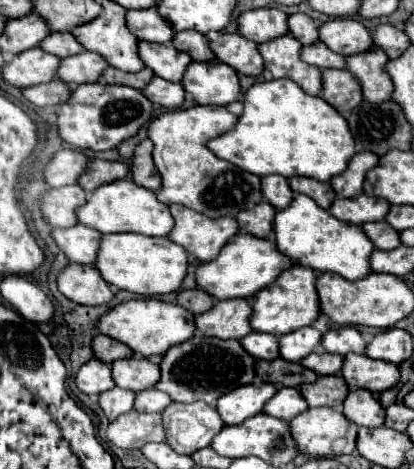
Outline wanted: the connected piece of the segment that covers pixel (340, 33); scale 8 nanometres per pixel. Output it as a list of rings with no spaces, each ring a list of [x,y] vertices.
[[[336,18],[320,28],[320,40],[334,52],[342,56],[366,52],[374,46],[374,38],[370,30],[358,22],[348,18]]]

